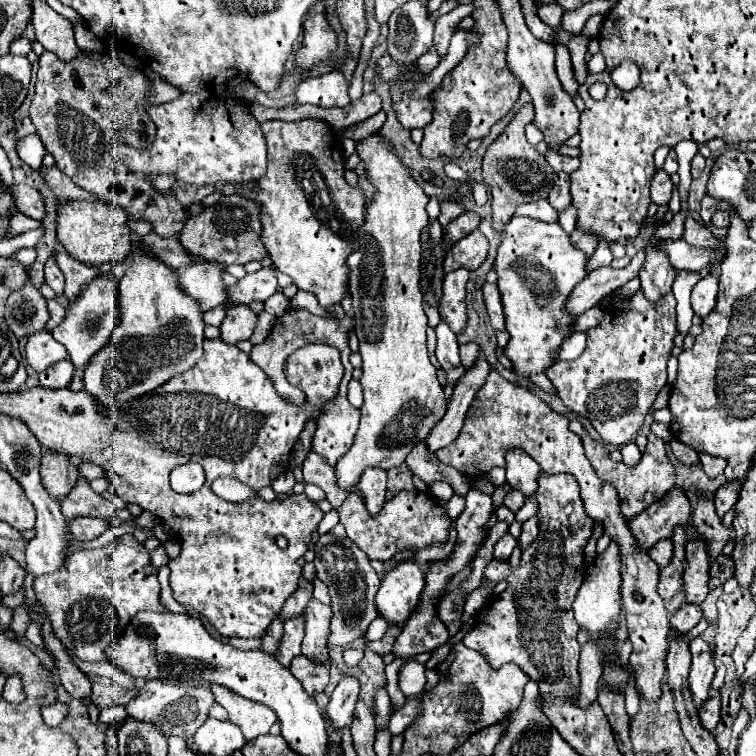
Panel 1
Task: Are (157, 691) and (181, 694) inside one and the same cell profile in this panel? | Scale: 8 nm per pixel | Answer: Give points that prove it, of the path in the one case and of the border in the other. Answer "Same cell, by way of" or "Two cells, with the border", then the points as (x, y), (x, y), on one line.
Same cell, by way of (169, 693)

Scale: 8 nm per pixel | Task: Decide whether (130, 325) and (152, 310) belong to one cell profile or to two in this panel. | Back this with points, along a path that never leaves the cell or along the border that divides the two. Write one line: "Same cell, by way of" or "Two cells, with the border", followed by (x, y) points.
Same cell, by way of (132, 328)

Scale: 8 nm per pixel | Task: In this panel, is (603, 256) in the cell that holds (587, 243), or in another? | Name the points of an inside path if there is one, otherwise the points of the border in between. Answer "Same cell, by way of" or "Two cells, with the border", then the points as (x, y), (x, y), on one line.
Two cells, with the border (589, 257), (592, 257), (592, 255), (596, 251), (599, 239)

